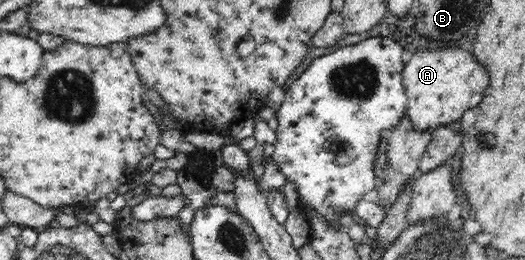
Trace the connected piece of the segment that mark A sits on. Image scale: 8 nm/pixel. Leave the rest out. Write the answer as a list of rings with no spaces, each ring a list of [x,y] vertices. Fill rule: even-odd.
[[[439,44],[434,49],[415,51],[404,64],[401,77],[407,96],[406,114],[415,129],[431,133],[443,125],[459,121],[463,113],[475,108],[482,101],[489,82],[487,70],[475,61],[471,51],[460,47],[445,48]]]

